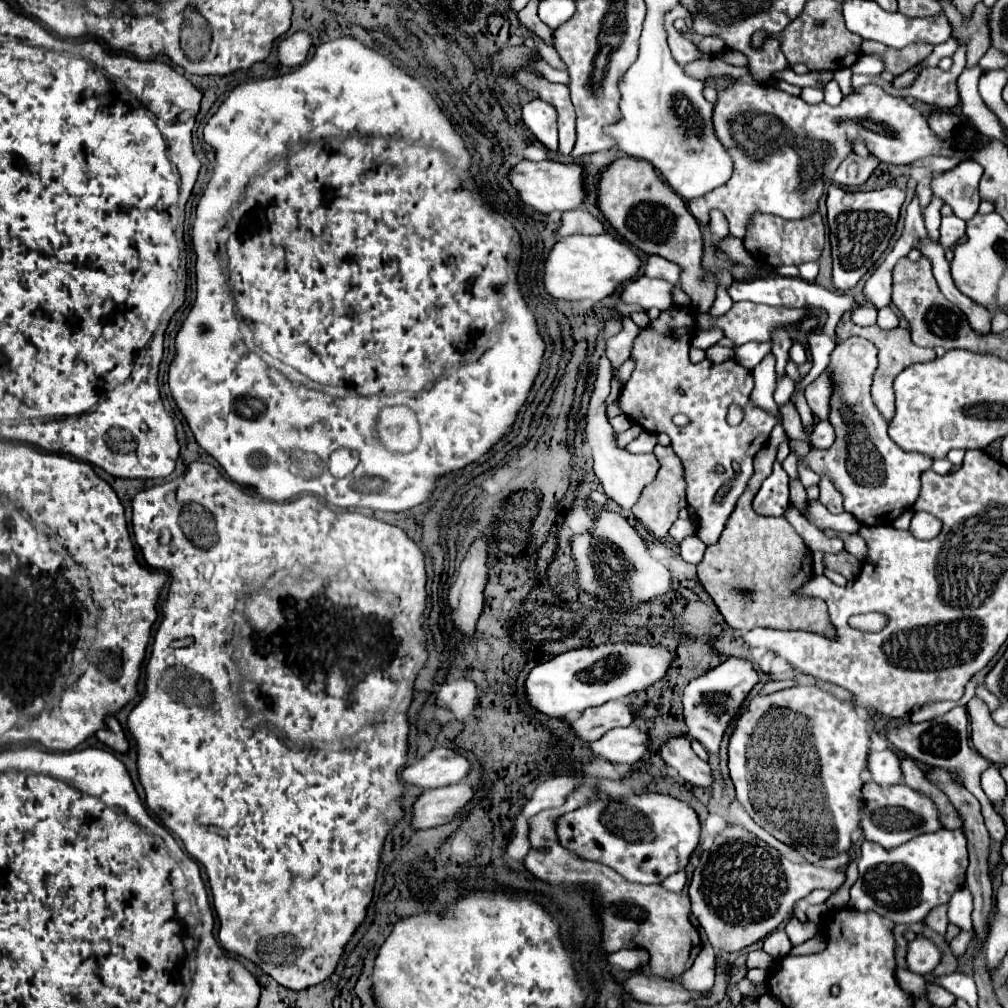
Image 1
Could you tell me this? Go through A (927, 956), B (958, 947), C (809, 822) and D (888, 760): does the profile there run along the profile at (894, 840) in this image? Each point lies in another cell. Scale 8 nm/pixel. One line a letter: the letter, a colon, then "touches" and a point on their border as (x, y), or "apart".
A: apart
B: apart
C: touches (861, 807)
D: touches (886, 784)

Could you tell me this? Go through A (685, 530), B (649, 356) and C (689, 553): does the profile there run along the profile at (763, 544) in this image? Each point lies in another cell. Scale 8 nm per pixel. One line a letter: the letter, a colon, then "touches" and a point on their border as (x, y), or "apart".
A: apart
B: touches (738, 496)
C: touches (703, 555)

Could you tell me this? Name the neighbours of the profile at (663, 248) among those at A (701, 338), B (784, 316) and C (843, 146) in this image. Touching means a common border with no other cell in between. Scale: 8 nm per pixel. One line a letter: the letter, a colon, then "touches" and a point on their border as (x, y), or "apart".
A: apart
B: touches (700, 311)
C: touches (693, 215)

